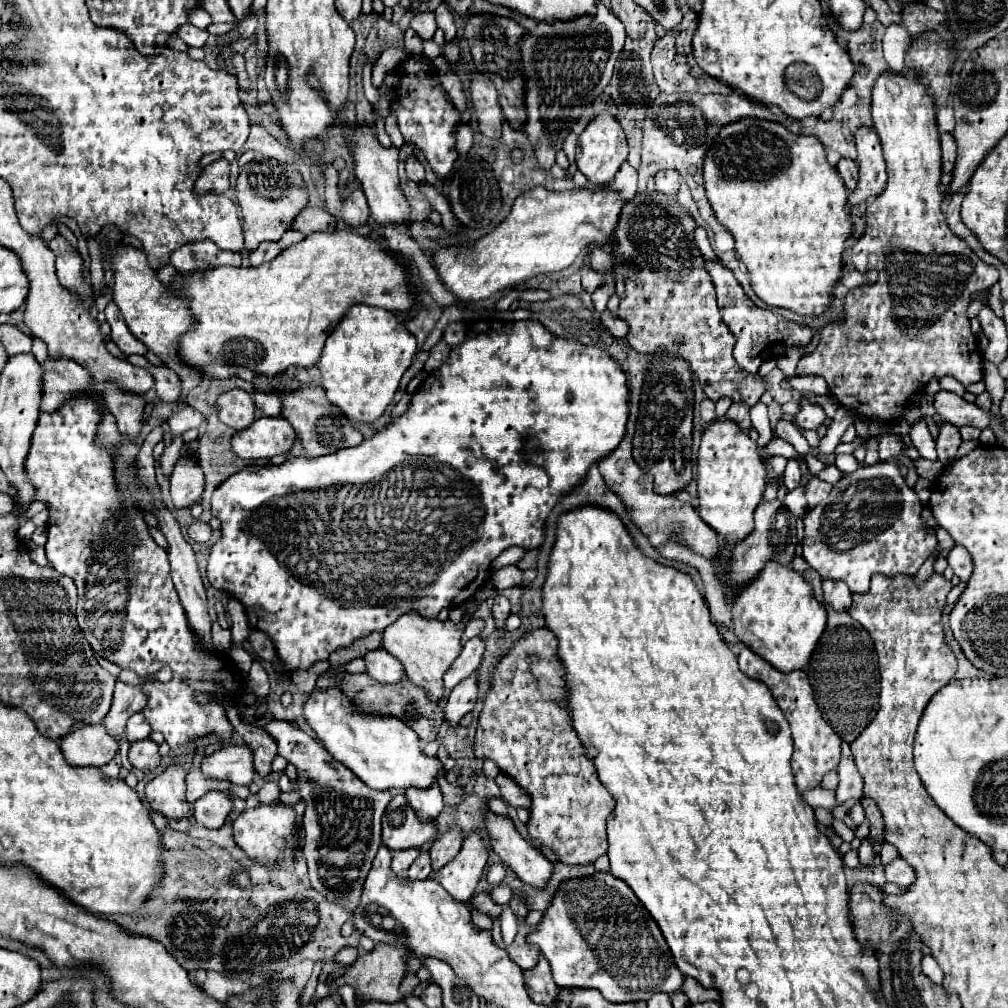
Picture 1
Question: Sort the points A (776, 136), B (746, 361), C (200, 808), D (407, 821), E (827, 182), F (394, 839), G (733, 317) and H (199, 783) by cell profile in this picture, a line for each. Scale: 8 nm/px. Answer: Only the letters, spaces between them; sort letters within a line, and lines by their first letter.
A E
B G
C
D F
H

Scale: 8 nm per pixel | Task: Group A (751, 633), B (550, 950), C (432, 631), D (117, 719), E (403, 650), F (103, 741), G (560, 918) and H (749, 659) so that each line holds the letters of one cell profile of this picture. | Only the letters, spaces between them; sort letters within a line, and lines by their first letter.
A
B G
C E
D
F
H

